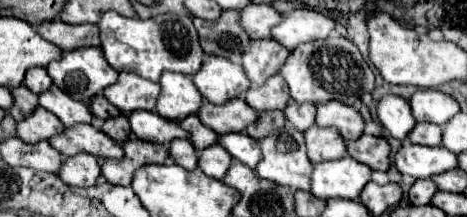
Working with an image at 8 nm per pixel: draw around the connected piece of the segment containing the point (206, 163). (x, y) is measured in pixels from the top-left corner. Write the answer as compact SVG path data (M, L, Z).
M212 144L212 146L204 148L198 156L198 168L206 176L212 176L216 180L224 178L230 164L232 164L232 156L220 144Z

